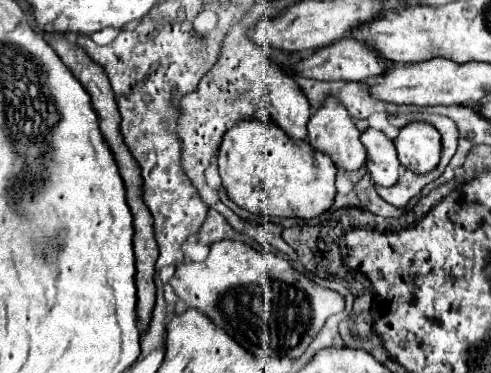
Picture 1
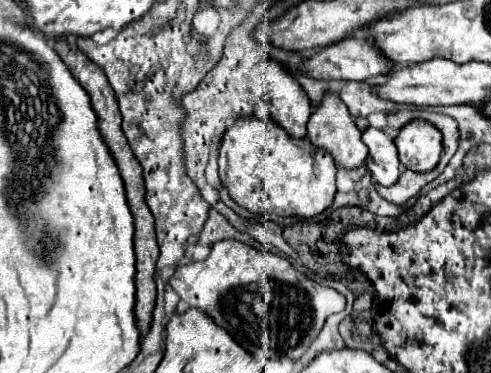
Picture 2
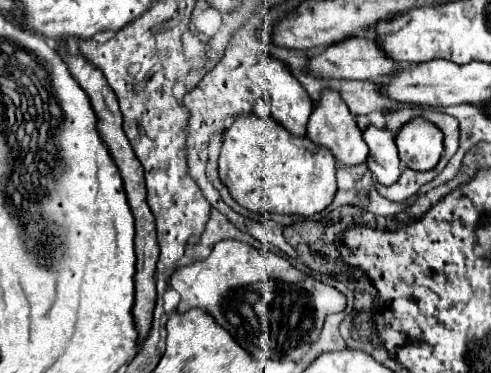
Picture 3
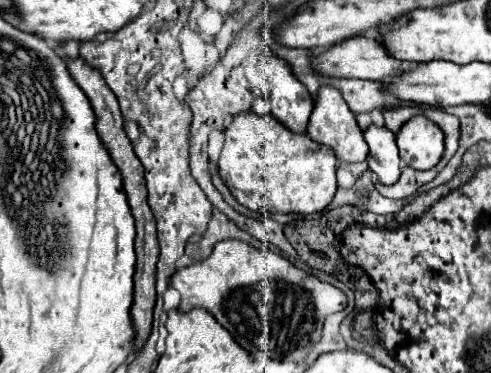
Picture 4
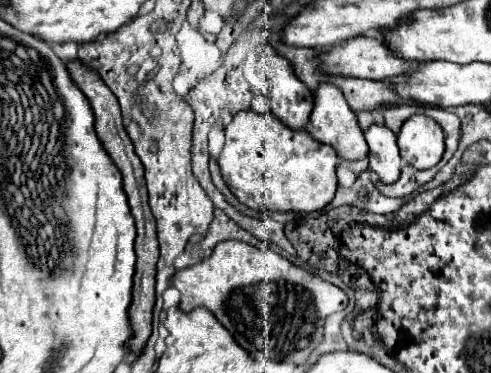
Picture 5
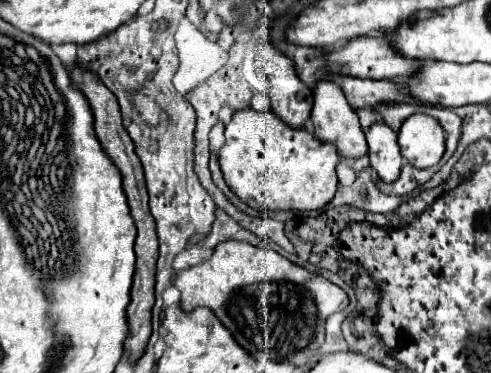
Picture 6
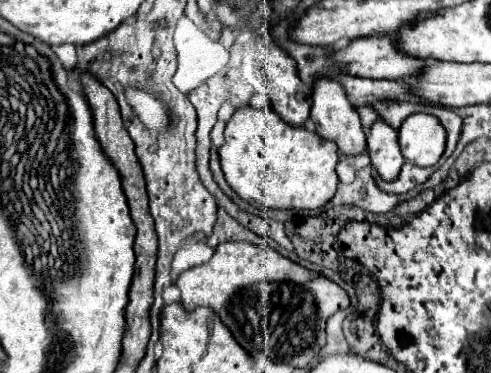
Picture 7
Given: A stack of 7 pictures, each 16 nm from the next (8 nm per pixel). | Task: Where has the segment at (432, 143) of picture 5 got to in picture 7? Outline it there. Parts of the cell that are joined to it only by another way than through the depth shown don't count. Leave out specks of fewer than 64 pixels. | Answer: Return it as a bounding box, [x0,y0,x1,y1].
[398,114,444,166]

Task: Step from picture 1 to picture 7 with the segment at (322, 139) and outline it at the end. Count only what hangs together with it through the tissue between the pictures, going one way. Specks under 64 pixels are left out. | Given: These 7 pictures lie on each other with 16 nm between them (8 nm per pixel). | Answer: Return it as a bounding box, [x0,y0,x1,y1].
[310,78,366,156]

